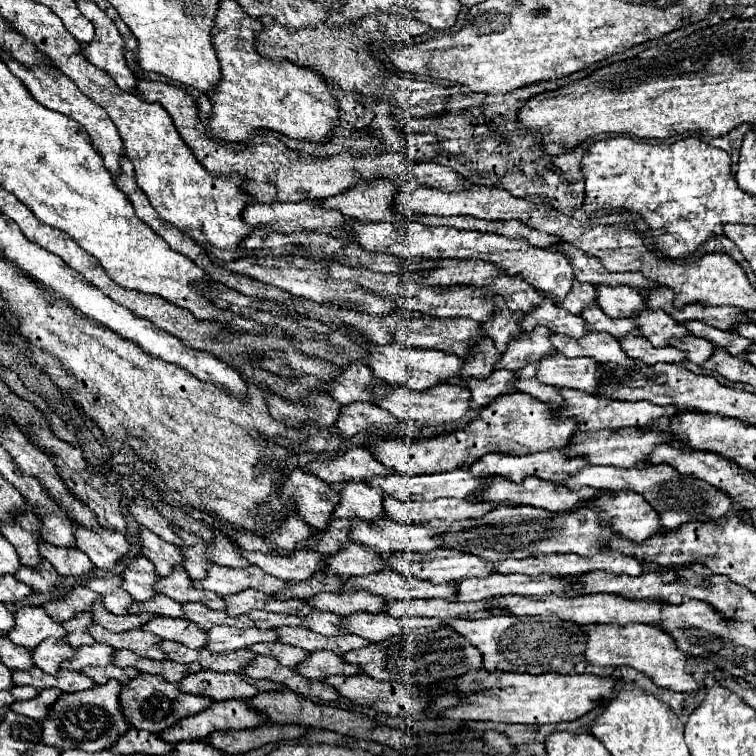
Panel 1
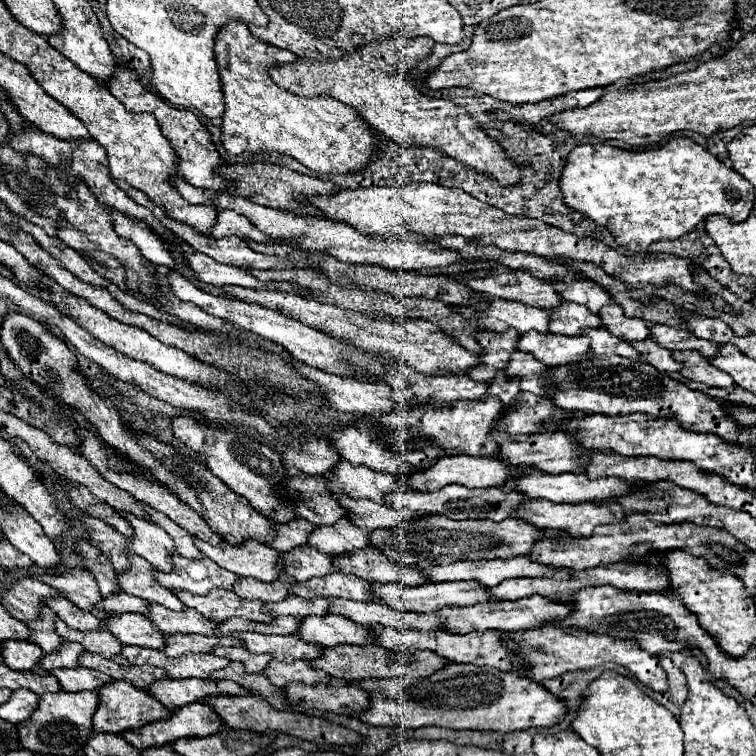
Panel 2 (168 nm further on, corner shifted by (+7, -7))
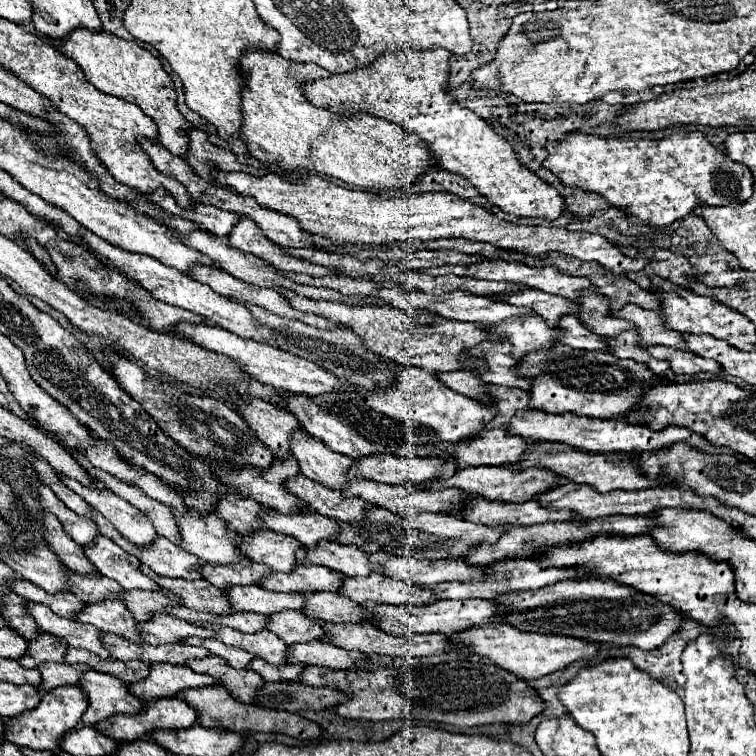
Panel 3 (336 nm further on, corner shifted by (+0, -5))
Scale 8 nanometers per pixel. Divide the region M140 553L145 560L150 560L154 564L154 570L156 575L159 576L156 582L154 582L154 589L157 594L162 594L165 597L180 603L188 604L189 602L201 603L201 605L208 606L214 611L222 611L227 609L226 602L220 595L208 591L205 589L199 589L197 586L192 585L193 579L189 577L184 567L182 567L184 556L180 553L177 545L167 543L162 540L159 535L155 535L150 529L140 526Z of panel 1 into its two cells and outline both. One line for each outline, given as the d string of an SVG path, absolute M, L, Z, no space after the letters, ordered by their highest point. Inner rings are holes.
M140 526L140 553L145 560L154 564L154 570L159 577L166 577L172 573L175 565L183 563L184 556L177 545L167 543L150 529Z
M175 565L172 573L166 577L159 577L154 582L154 589L157 594L162 594L165 597L180 603L188 604L189 602L201 603L208 606L214 611L222 611L227 609L226 602L220 595L205 589L199 589L192 585L193 579L189 577L186 570L181 565Z

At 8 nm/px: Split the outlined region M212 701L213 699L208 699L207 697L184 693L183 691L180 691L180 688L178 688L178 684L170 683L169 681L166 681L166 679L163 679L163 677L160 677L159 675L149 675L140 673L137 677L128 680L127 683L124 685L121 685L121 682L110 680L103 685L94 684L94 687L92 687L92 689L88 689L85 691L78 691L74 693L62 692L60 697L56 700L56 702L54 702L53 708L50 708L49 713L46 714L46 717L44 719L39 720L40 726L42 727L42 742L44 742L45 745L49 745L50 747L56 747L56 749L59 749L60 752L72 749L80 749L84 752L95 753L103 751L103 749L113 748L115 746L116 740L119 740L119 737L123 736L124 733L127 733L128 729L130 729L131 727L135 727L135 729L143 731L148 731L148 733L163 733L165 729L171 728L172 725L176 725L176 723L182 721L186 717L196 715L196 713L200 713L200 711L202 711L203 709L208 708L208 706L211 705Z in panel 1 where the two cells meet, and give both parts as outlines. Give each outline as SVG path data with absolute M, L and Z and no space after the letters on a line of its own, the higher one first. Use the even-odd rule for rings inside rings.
M140 673L122 686L119 701L120 710L122 710L122 714L127 718L131 727L148 731L148 733L159 734L186 717L196 715L196 713L208 708L213 699L184 693L180 691L178 684L170 683L159 675Z
M110 680L103 685L94 684L92 689L85 691L62 692L46 717L39 720L42 727L42 742L50 747L56 747L60 752L80 749L95 753L113 748L116 740L131 728L120 710L119 696L122 686L121 682Z

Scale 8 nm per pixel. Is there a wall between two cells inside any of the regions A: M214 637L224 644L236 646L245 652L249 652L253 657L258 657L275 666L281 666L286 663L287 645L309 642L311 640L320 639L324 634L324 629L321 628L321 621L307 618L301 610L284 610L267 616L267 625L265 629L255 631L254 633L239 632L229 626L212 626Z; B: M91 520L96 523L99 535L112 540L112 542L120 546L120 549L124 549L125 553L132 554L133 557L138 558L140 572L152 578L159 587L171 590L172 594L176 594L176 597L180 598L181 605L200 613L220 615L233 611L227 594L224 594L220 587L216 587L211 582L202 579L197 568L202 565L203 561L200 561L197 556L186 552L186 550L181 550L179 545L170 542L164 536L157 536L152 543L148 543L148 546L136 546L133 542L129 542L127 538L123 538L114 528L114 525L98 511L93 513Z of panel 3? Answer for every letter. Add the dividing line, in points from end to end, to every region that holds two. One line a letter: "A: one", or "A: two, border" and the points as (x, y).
A: two, border (265, 629), (269, 629), (287, 644)
B: two, border (139, 563), (147, 565), (159, 575), (201, 579)

